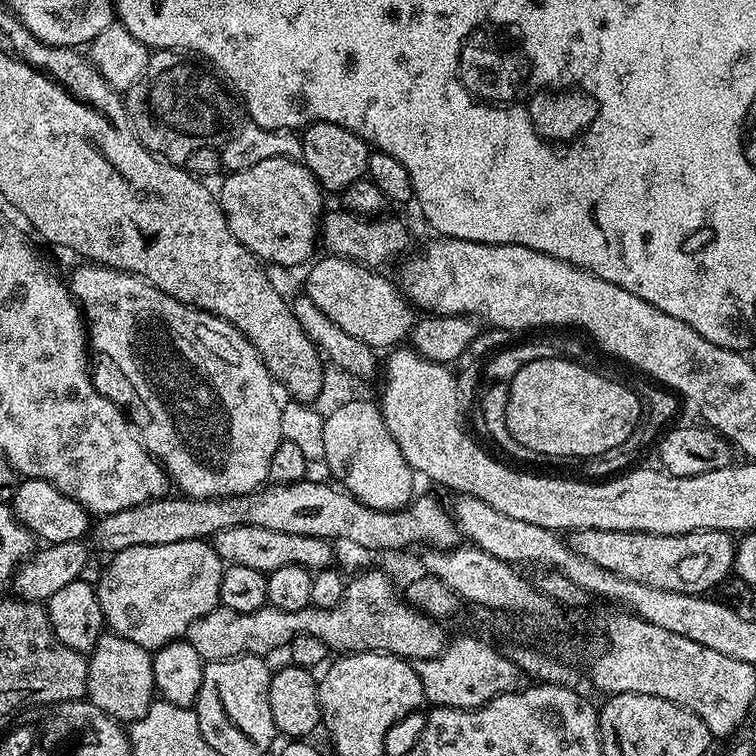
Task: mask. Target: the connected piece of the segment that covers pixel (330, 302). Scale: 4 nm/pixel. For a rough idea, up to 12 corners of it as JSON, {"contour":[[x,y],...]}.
{"contour":[[324,254],[302,292],[358,342],[395,349],[414,308],[393,281]]}

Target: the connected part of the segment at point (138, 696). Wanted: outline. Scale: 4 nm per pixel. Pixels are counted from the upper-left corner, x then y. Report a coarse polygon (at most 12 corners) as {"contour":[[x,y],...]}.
{"contour":[[101,636],[88,703],[124,726],[157,695],[151,651]]}

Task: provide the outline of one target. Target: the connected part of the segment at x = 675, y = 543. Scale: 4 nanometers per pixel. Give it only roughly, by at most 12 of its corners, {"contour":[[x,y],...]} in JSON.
{"contour":[[575,530],[572,549],[630,582],[698,596],[736,562],[726,532]]}

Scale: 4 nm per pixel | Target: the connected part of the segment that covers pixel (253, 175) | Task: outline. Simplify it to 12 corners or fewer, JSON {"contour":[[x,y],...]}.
{"contour":[[285,156],[227,173],[228,228],[268,266],[307,265],[326,196]]}

